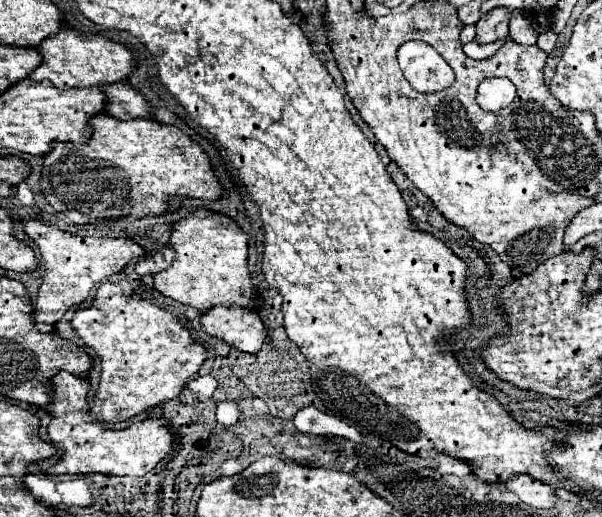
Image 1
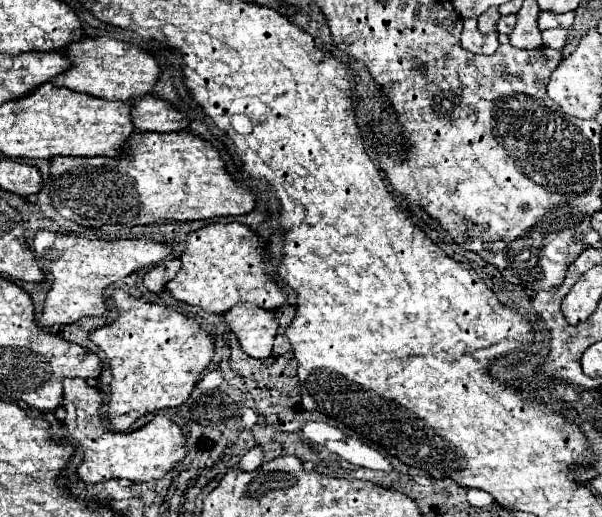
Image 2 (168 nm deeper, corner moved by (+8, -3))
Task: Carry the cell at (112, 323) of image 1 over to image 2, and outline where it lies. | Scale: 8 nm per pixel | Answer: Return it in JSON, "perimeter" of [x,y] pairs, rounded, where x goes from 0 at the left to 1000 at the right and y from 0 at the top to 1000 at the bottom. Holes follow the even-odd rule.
{"perimeter":[[[193,559],[183,582],[196,617],[153,636],[146,656],[173,679],[186,718],[173,810],[189,834],[209,834],[243,799],[302,783],[316,768],[332,721],[352,698],[355,663],[349,644],[336,640],[326,621],[289,598],[229,582],[203,559]]]}

